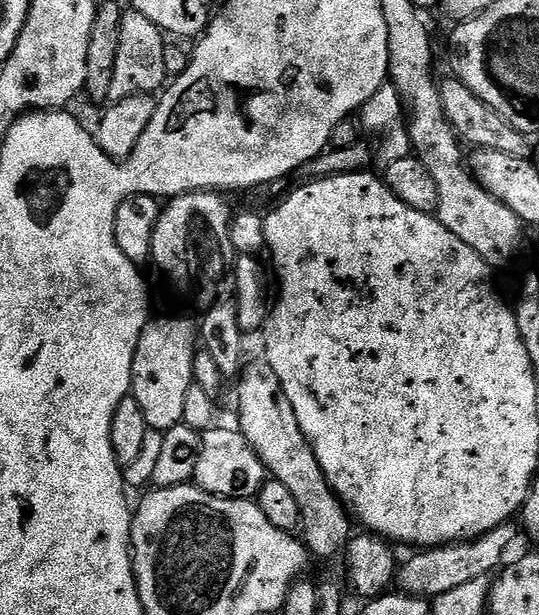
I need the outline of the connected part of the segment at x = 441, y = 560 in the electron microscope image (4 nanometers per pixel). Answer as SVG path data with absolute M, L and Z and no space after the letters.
M509 523L494 527L494 531L484 533L475 541L457 541L451 545L433 545L421 548L408 562L399 566L395 584L399 592L412 597L435 599L456 587L465 586L474 579L495 574L505 564L504 556L516 541L515 524Z

